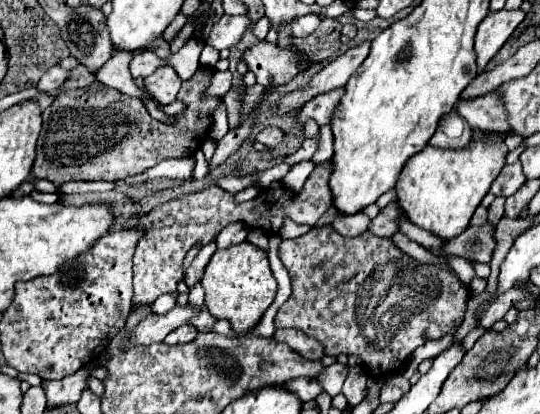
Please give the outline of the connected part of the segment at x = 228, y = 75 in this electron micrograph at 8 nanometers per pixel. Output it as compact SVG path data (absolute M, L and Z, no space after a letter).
M229 70L226 71L214 71L212 73L211 83L206 90L207 96L224 96L231 88L232 85L232 73Z

